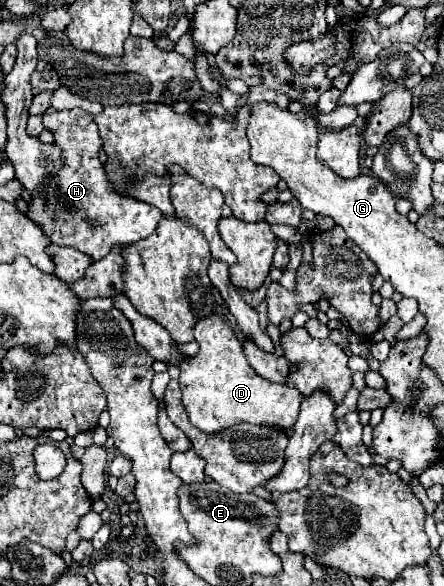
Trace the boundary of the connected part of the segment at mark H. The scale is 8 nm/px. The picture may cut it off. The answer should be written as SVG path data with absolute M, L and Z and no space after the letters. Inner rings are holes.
M47 109L41 117L45 127L55 133L55 143L61 147L65 167L59 169L59 173L47 183L49 193L45 187L43 195L31 195L27 217L41 225L41 229L51 237L53 243L71 245L91 255L95 261L103 259L115 243L131 245L149 237L157 229L163 215L159 209L147 203L139 203L137 199L123 199L121 195L115 195L115 191L111 191L107 175L103 171L103 163L97 159L103 143L97 133L93 115L83 109L61 113ZM87 221L99 221L101 227L93 229Z

